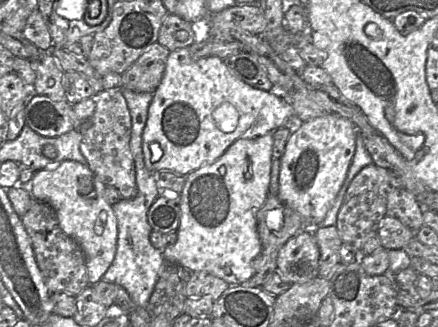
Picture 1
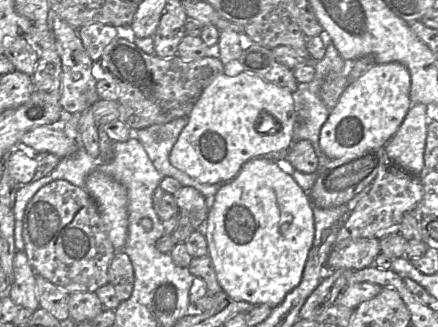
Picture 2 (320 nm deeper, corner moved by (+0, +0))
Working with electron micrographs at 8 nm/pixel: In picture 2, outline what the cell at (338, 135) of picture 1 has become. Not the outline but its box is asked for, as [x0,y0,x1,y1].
[319,62,412,159]

